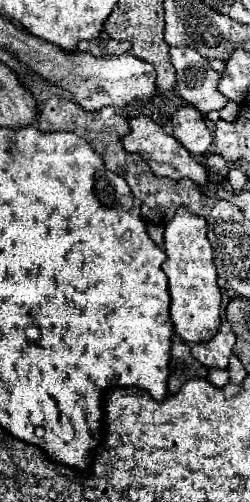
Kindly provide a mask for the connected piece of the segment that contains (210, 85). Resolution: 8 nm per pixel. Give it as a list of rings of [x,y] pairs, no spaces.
[[[188,46],[170,48],[170,56],[176,70],[176,90],[186,104],[192,104],[202,114],[226,106],[228,100],[216,88],[220,74],[208,66],[206,58]]]

